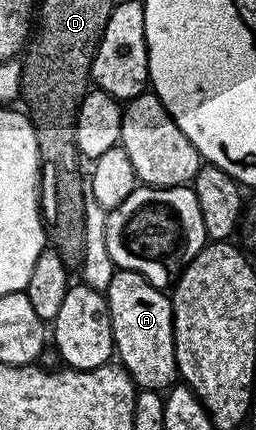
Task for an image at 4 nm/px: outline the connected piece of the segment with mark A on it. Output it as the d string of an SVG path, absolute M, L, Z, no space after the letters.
M118 269L104 292L112 319L116 357L122 368L139 390L169 390L179 380L171 298L163 290L148 283L144 275L131 269Z

